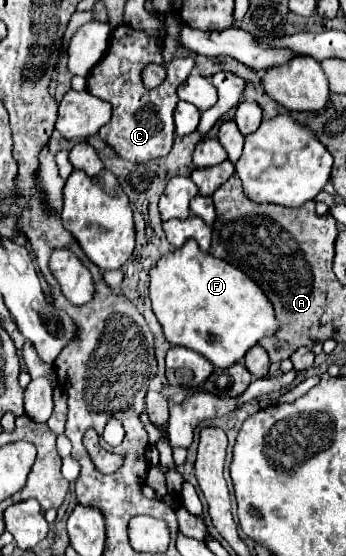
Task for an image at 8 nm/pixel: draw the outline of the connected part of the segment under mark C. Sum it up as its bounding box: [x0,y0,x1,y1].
[87,24,195,162]

